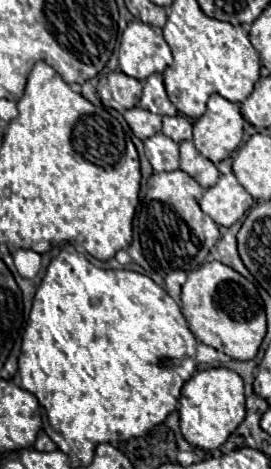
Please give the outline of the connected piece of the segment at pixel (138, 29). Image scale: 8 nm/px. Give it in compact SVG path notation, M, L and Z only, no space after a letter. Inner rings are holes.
M141 20L127 24L119 44L119 68L137 80L147 80L153 72L163 72L173 64L171 50L155 28Z

